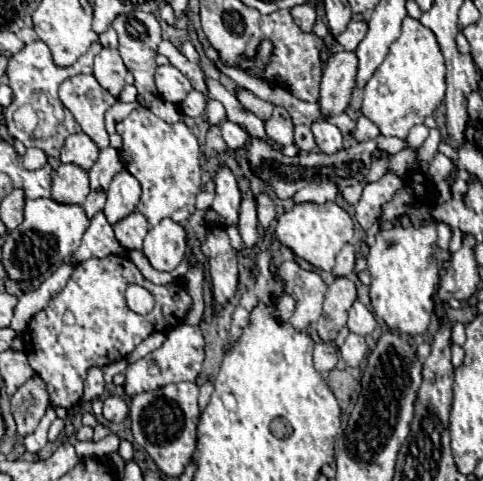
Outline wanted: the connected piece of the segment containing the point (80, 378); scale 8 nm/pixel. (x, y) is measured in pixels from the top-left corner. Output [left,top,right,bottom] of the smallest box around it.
[23,255,191,409]

